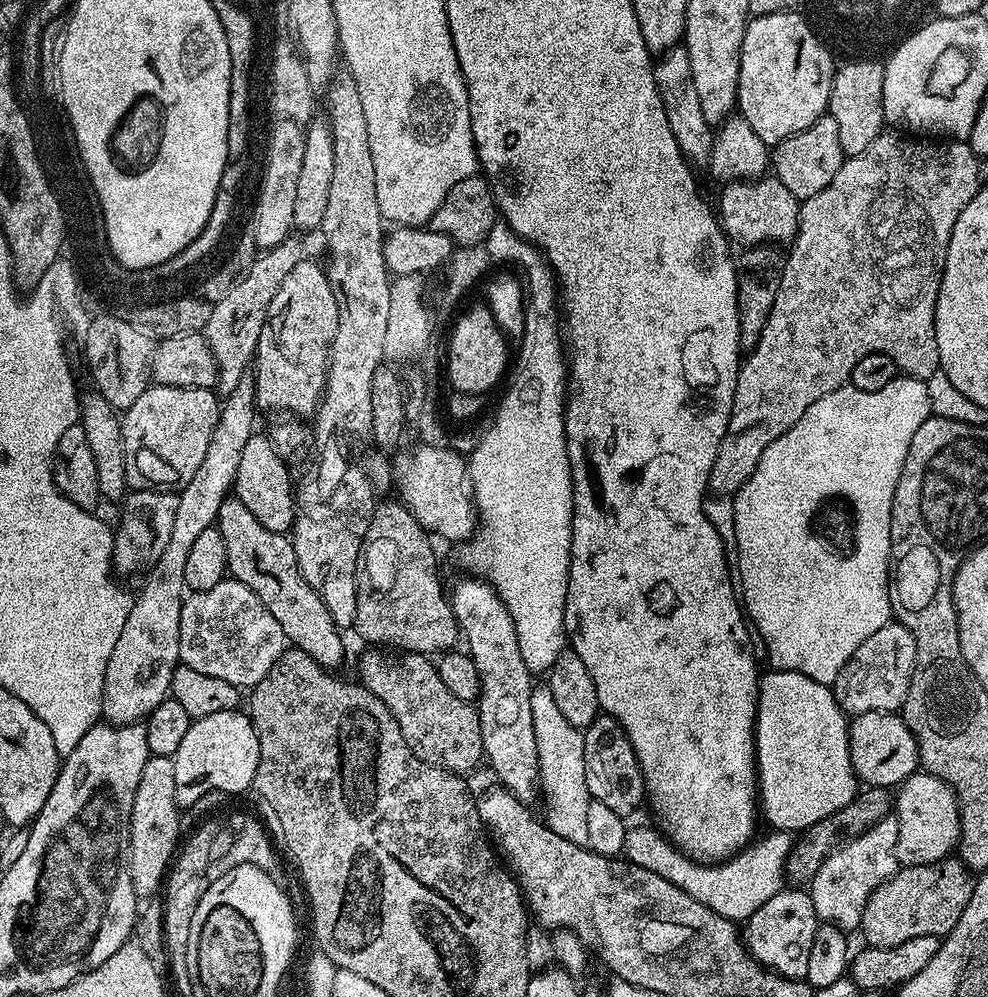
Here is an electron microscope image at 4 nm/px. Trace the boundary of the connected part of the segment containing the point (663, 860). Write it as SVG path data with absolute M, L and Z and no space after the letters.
M632 826L627 829L627 859L646 870L654 870L654 874L666 878L666 882L674 882L674 886L686 890L694 902L710 906L710 910L714 910L714 914L722 914L722 918L746 922L754 910L762 906L762 902L770 902L770 898L785 887L788 856L794 843L791 831L769 831L769 836L761 835L728 860L721 860L719 864L702 864L685 856L680 849L673 848L671 840L652 828Z

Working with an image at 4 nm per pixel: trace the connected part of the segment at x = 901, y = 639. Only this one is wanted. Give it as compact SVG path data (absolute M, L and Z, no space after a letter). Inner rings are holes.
M890 622L882 626L882 630L870 634L870 638L854 650L850 662L846 662L831 690L842 711L852 716L867 712L896 712L904 707L915 665L914 634L906 626Z

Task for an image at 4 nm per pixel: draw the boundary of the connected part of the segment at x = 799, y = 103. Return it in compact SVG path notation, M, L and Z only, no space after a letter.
M798 11L775 12L749 19L742 38L736 102L739 115L744 116L746 122L750 122L754 134L758 134L764 144L774 146L790 138L790 134L806 130L806 126L827 113L834 75L831 54L833 55L829 45L817 35L813 25Z

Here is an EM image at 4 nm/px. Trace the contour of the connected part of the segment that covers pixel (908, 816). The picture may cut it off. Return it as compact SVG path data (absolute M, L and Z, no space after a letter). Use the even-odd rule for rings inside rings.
M917 770L897 787L895 796L894 814L899 822L897 863L908 867L937 864L947 859L957 849L960 841L960 805L955 789L937 776Z

